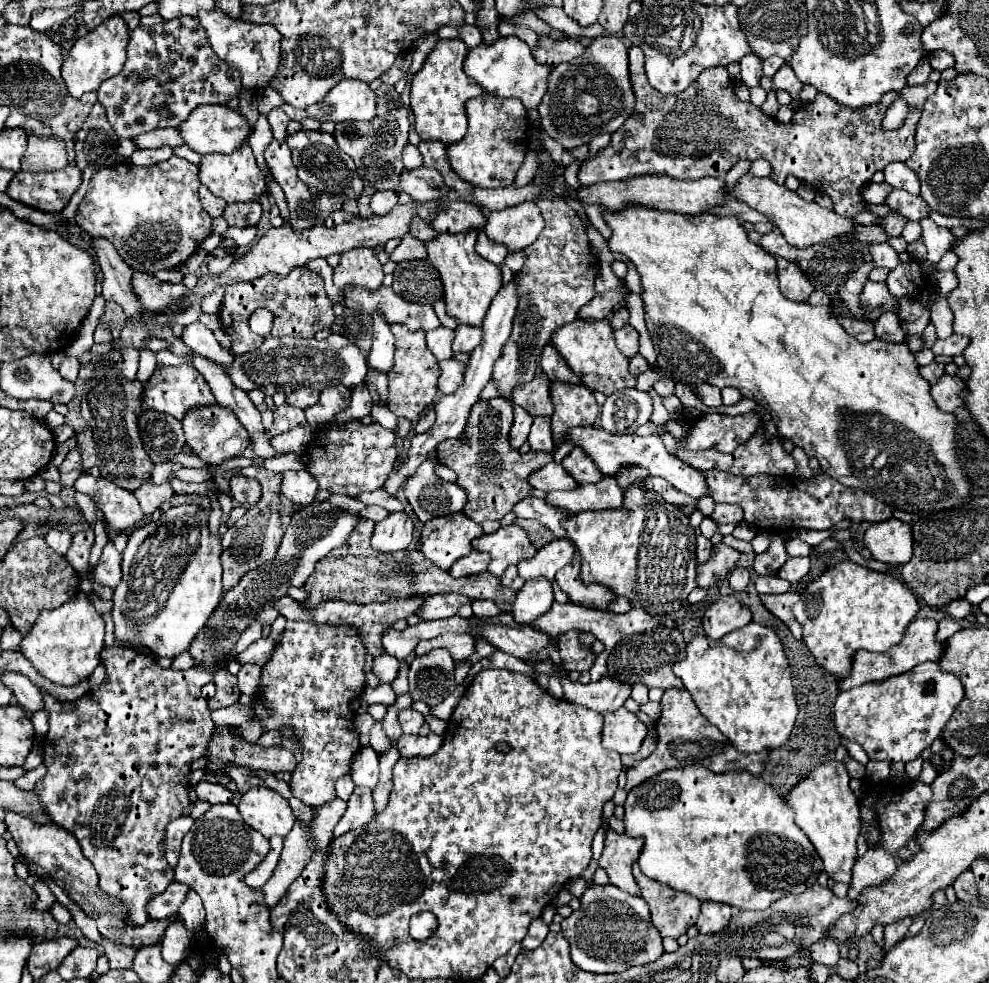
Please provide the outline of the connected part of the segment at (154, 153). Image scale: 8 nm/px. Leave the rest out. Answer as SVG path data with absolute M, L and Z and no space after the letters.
M170 147L144 149L144 151L134 151L130 155L130 163L134 163L134 165L154 165L154 163L162 163L162 161L170 159L172 155L174 155L174 151Z

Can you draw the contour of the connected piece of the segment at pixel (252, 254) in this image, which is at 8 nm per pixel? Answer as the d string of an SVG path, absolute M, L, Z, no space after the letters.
M273 177L266 179L266 185L269 188L270 197L274 198L275 204L280 210L280 214L283 217L284 225L278 227L278 229L270 229L264 237L260 237L258 241L254 241L252 249L244 255L244 257L238 257L228 271L220 273L220 275L204 275L196 289L192 291L192 295L184 301L186 307L192 305L192 299L196 295L204 297L208 293L214 291L214 287L218 285L230 285L230 283L238 283L238 281L252 281L260 275L266 275L266 273L274 273L274 275L288 275L294 267L300 267L300 265L306 265L310 259L316 259L316 257L328 257L332 253L342 253L342 251L348 251L348 249L354 249L354 247L376 247L380 243L386 243L390 239L402 239L408 229L410 229L410 223L412 219L422 219L426 223L432 223L436 217L438 217L438 201L426 201L426 203L420 203L420 201L410 201L408 205L396 205L388 215L372 215L368 219L356 215L352 221L348 223L342 223L334 229L328 229L324 225L316 225L312 229L306 229L302 233L294 231L290 225L288 225L288 204L286 203L286 197L280 186L275 182Z

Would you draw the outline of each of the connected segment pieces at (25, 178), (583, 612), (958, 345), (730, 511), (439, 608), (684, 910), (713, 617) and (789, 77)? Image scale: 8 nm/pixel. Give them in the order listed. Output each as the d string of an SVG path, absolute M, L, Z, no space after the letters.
M66 165L64 169L52 173L18 171L6 193L14 201L40 209L44 213L62 213L80 183L82 171L72 165Z
M570 601L568 603L554 603L552 604L548 613L544 613L542 617L538 617L536 621L528 623L530 627L534 627L536 631L544 631L552 637L556 637L558 633L566 633L570 629L584 629L584 631L590 631L598 641L604 643L604 651L602 651L602 659L596 659L594 667L590 669L590 675L592 675L592 681L598 681L600 677L606 675L606 659L608 659L608 653L614 649L614 645L620 641L622 635L630 635L630 633L638 633L638 631L646 631L646 629L652 629L656 625L666 625L670 627L672 625L672 619L668 615L650 615L646 613L644 609L632 609L624 615L616 615L616 613L608 613L608 611L596 611L596 609L586 609L586 607L578 607L578 605L572 605Z
M952 335L952 337L944 339L944 341L938 339L932 345L932 353L934 355L950 355L950 357L954 357L954 355L960 355L968 347L968 343L970 343L968 337L964 337L964 335Z
M716 505L714 513L712 513L712 519L718 523L718 525L724 525L724 523L738 523L744 519L744 511L736 505Z
M432 595L426 597L424 605L420 607L420 613L416 613L416 617L420 617L420 621L434 621L434 619L446 619L458 613L458 607L462 607L464 603L468 603L468 597L462 595Z
M634 865L634 877L642 891L640 897L650 905L652 923L662 937L678 939L696 923L700 913L700 901L696 897L648 879L638 865Z
M724 595L706 607L702 629L710 639L722 639L726 633L732 633L750 621L752 613L740 601L734 595Z
M786 65L784 69L780 69L780 71L772 77L772 91L780 91L780 89L784 89L784 91L790 93L790 97L792 97L792 107L798 109L798 105L800 105L800 97L798 97L798 95L800 95L802 83L796 79L794 69L792 69L790 65Z

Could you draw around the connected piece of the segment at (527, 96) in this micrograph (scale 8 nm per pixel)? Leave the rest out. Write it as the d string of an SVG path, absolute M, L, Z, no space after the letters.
M500 37L494 45L478 45L468 51L464 61L464 71L468 77L478 81L488 93L498 97L518 97L522 105L530 111L536 109L546 93L550 67L544 67L532 59L530 47L518 37Z

